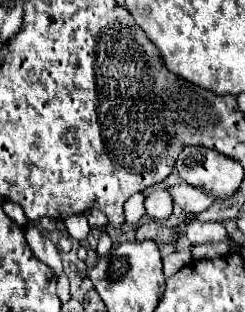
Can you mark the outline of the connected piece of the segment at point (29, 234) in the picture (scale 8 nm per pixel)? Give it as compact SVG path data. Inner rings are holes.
M32 225L24 227L24 235L26 235L26 241L28 241L32 253L42 263L46 263L50 269L54 269L56 275L62 275L62 261L60 261L58 247L48 237L44 237L36 227L32 227Z

